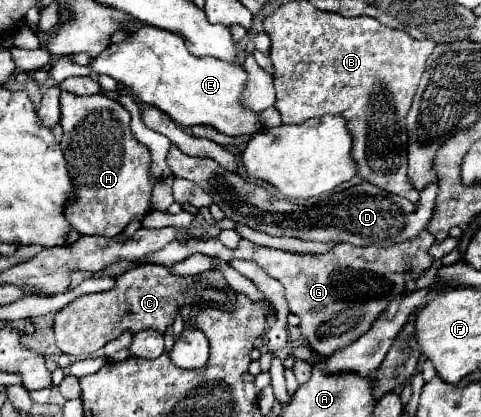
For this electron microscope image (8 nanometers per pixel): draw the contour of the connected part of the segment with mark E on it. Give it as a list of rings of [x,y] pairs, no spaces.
[[[144,26],[136,30],[130,40],[108,46],[88,66],[76,66],[68,58],[60,58],[50,70],[50,76],[56,82],[62,82],[68,76],[90,74],[112,76],[116,82],[130,88],[140,102],[160,108],[180,126],[212,126],[226,136],[244,136],[268,130],[260,112],[246,108],[246,104],[242,102],[248,78],[242,66],[198,58],[188,52],[180,36],[174,36],[172,32],[162,32],[154,26]]]

